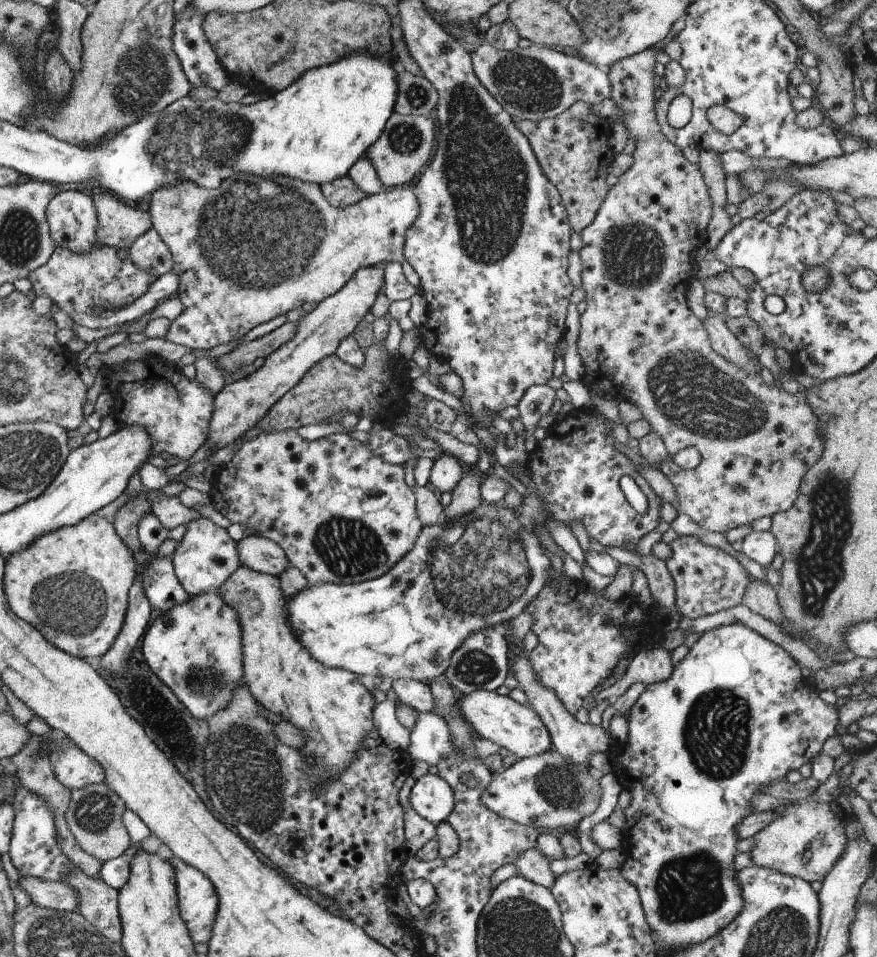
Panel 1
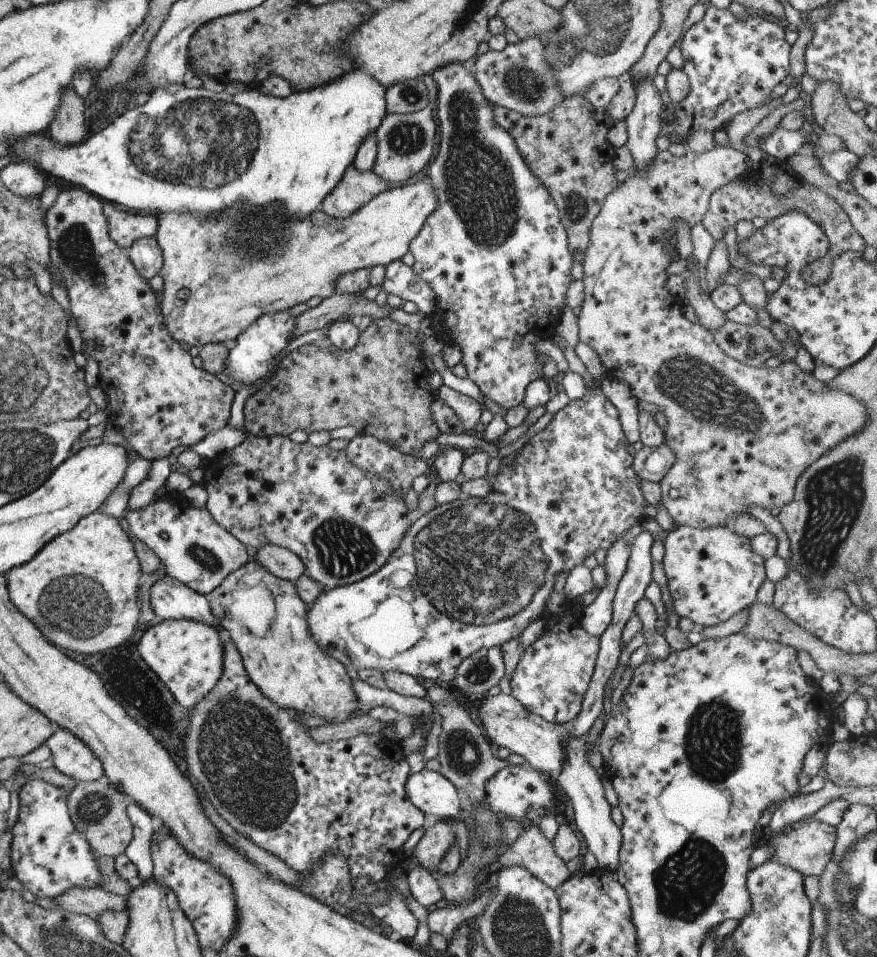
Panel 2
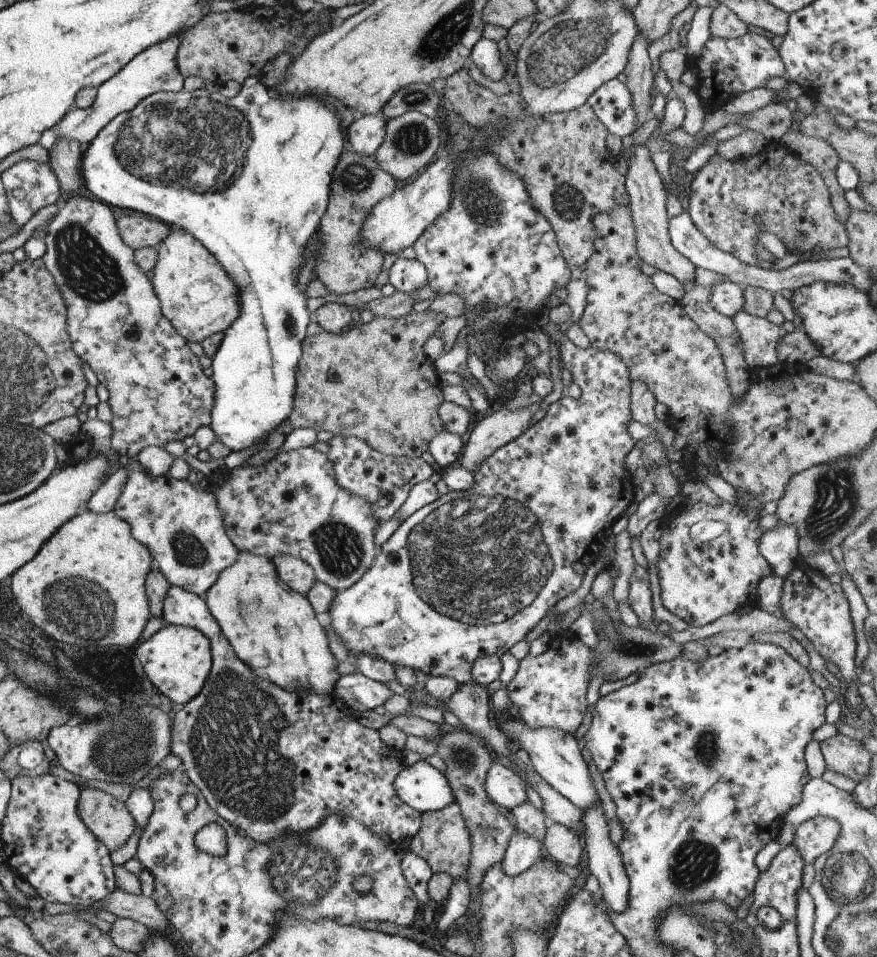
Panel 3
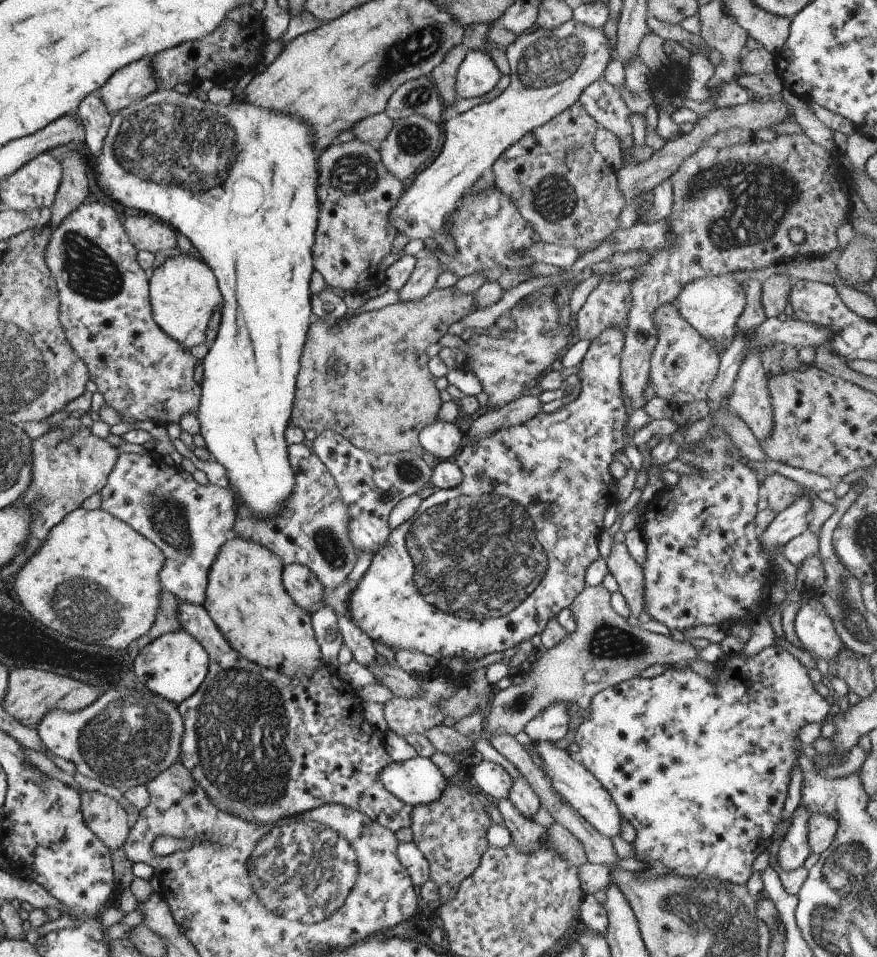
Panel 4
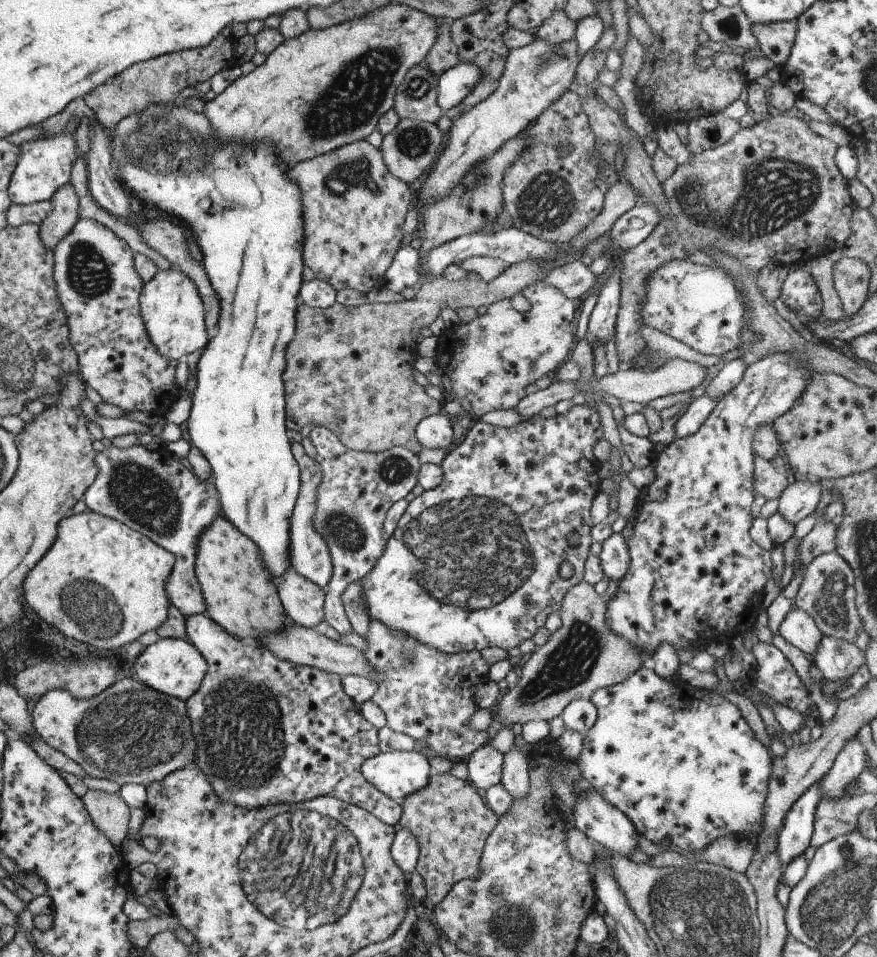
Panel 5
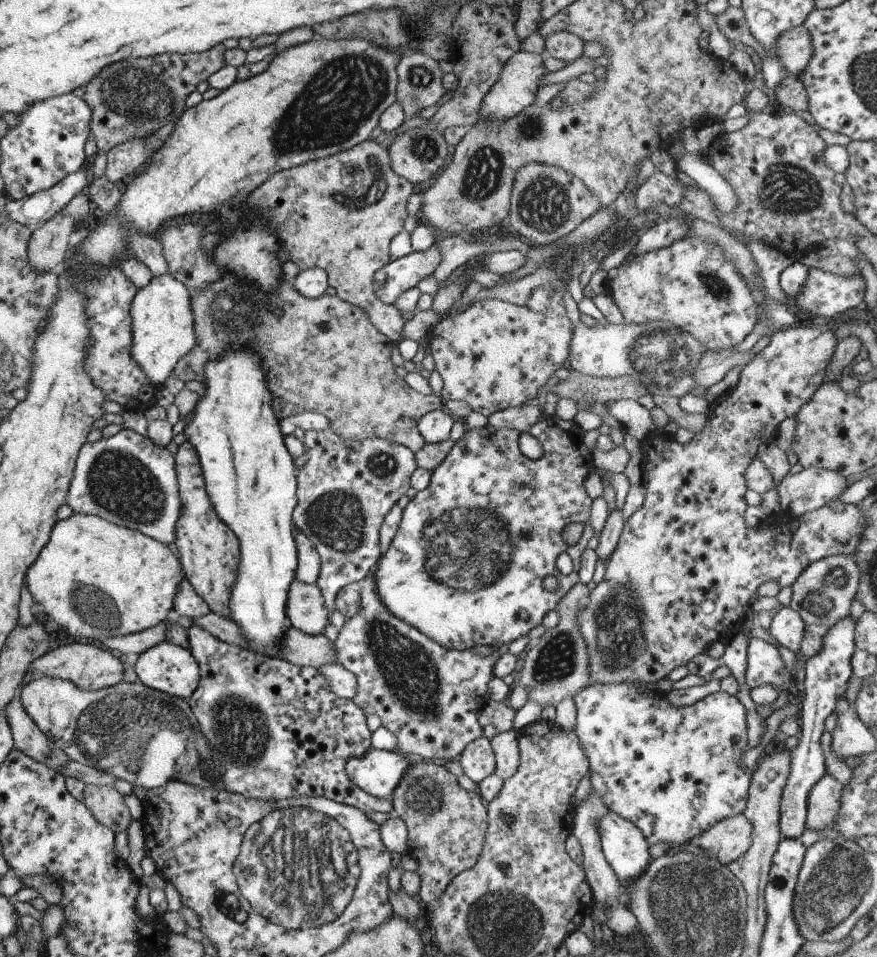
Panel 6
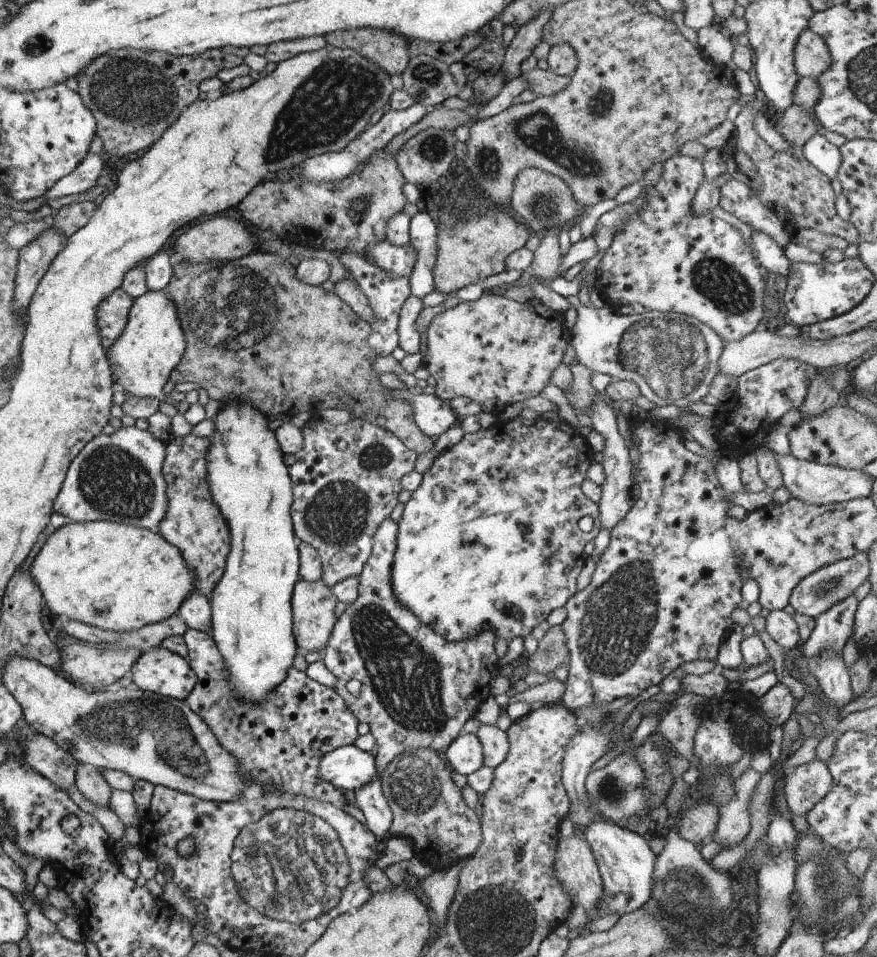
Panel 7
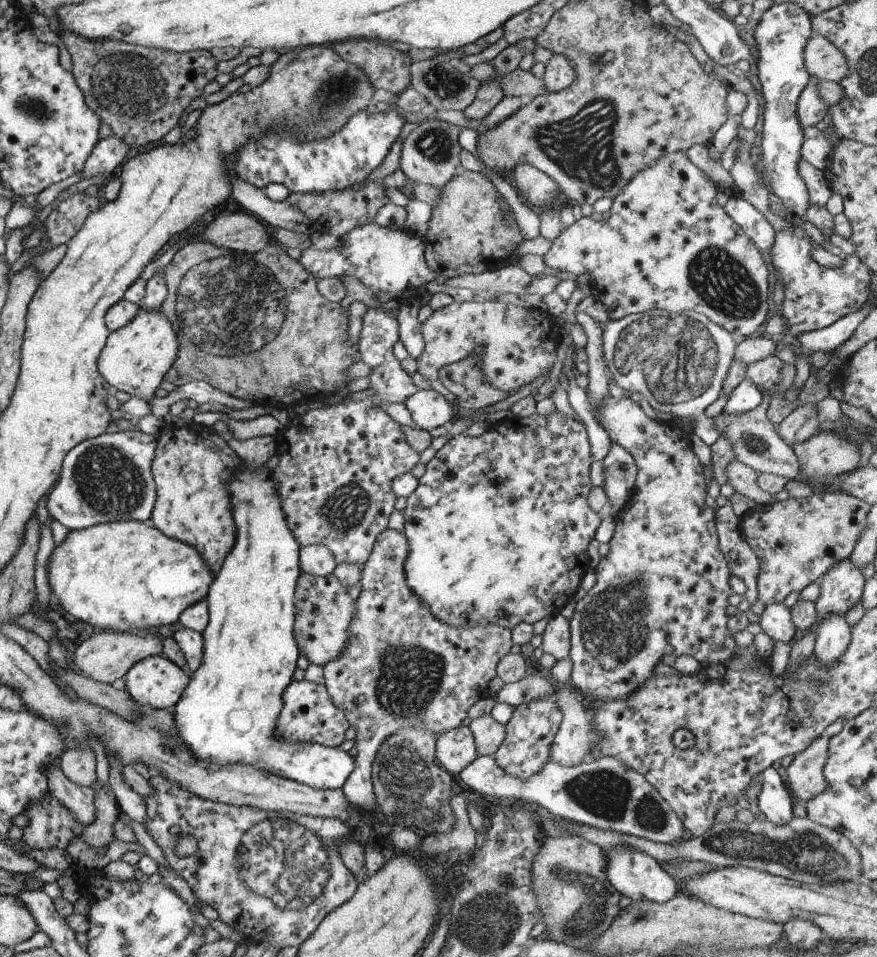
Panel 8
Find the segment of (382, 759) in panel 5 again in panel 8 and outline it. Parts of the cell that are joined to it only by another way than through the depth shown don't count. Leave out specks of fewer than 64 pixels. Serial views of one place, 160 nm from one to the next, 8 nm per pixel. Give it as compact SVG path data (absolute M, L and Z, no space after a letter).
M264 464L258 467L245 465L242 469L233 471L228 476L226 484L226 491L230 498L230 511L235 525L235 538L231 550L223 559L221 568L213 576L204 598L207 605L208 621L205 625L205 630L201 633L202 659L200 665L195 672L189 674L189 684L181 693L180 699L170 710L173 713L179 736L182 738L182 743L187 745L188 749L196 756L196 759L201 759L208 763L217 763L218 765L243 763L253 765L262 771L267 771L268 773L310 786L314 789L340 789L345 780L347 780L349 773L354 769L354 758L350 753L345 752L339 747L324 747L319 743L306 742L290 745L288 742L276 737L276 722L282 705L281 695L283 689L292 679L293 671L296 669L295 661L300 656L292 635L292 626L294 623L294 588L297 577L301 573L298 565L298 548L300 546L286 525L285 517L281 510L280 498L278 497L275 485L272 483L271 471L268 472Z

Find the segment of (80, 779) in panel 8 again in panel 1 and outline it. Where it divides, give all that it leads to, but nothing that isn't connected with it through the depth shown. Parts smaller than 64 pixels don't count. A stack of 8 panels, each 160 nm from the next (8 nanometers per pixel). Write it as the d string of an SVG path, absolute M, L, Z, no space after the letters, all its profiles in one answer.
M103 783L89 784L79 790L69 790L69 803L65 810L64 820L69 833L81 851L103 864L131 849L129 836L121 821L124 810L119 796Z

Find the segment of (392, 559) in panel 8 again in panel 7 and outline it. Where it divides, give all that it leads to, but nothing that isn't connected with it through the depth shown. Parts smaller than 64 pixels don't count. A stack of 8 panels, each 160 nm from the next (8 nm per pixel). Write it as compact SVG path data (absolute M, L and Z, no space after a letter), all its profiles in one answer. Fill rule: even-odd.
M391 517L379 523L372 536L370 555L357 576L357 598L336 618L321 653L324 667L336 678L333 689L358 722L369 725L369 733L377 741L373 754L378 774L385 771L393 757L406 752L431 749L442 755L458 737L463 724L473 718L482 700L490 694L487 690L489 680L501 672L493 649L493 642L497 639L493 630L485 627L468 639L447 642L436 635L431 627L422 625L416 616L403 609L395 600L390 585L390 566L395 550L396 530L396 522ZM373 779L353 792L355 807L361 810L366 827L374 834L377 841L387 838L392 823L392 812L387 799L383 796L379 780Z

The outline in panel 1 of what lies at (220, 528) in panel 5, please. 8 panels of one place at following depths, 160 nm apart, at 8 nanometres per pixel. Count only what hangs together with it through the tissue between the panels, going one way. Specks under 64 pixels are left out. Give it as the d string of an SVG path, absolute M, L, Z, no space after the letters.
M240 565L216 590L223 604L235 610L241 628L242 682L261 707L273 714L279 714L283 721L287 720L305 734L307 742L298 748L297 752L305 758L307 764L317 768L317 782L333 780L341 770L351 764L363 738L374 735L375 726L371 722L371 710L374 708L372 694L351 672L339 668L325 668L321 662L309 655L305 646L301 646L301 642L289 628L287 599L281 594L281 586L276 576L259 573Z

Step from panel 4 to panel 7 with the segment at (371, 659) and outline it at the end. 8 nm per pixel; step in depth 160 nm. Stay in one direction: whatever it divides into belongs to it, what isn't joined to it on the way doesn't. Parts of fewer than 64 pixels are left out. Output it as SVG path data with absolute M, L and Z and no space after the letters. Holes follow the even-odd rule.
M360 415L347 421L345 424L340 425L332 425L328 422L321 421L321 419L309 419L302 428L300 428L300 433L302 434L302 447L293 454L295 462L293 462L293 465L288 467L288 475L292 482L292 503L290 506L292 529L294 535L297 536L299 540L310 544L317 551L318 559L320 560L322 568L320 579L325 583L325 586L331 588L333 585L345 580L347 577L357 577L361 572L367 557L370 555L372 536L377 530L379 523L384 518L390 516L390 512L393 510L393 507L398 503L397 494L399 494L402 490L400 478L404 474L407 474L410 470L414 469L414 460L416 459L417 454L415 454L412 450L405 448L405 445L389 431L386 431L377 425L365 422ZM337 440L343 440L346 444L346 448L342 452L335 448L335 442L337 442Z

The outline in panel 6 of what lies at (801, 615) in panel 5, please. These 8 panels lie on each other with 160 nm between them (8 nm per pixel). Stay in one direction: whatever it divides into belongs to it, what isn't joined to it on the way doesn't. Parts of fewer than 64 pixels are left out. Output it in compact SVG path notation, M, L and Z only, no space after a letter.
M781 607L771 617L769 634L778 644L791 652L797 652L803 638L804 622L792 608Z

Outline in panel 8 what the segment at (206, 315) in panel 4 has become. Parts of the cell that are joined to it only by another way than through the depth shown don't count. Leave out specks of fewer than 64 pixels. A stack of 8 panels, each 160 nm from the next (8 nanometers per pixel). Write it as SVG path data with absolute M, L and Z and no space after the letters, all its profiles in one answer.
M139 308L125 326L106 336L97 357L97 368L108 385L149 403L177 358L177 351L178 340L169 319L160 310Z

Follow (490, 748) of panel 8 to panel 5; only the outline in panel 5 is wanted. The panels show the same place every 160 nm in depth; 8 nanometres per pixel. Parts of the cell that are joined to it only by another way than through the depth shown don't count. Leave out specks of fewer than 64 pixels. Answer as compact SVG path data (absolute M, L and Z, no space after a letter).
M515 744L502 755L502 775L499 783L514 800L524 799L528 795L526 758Z

